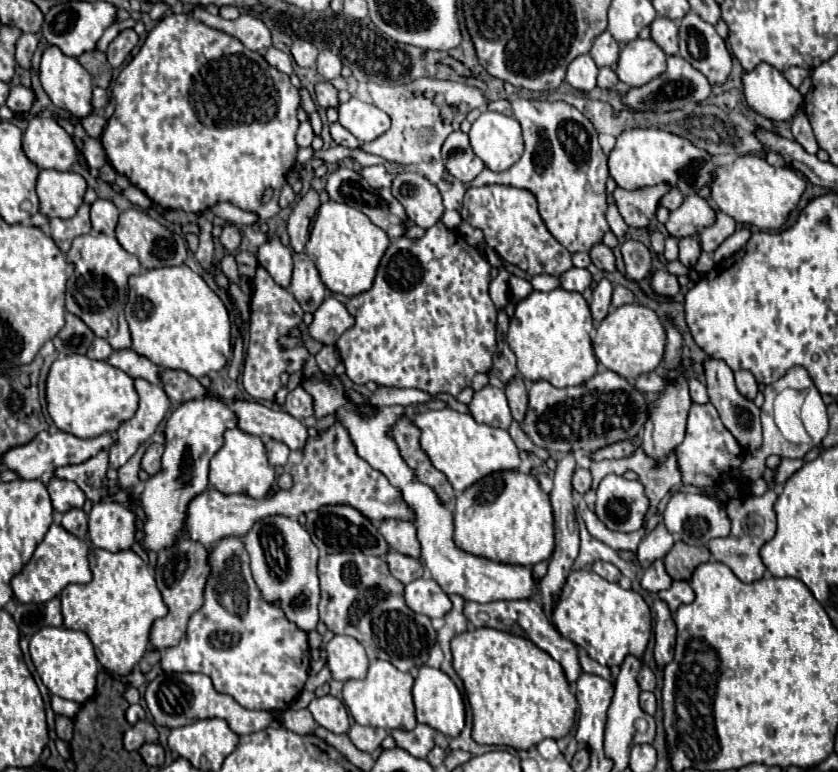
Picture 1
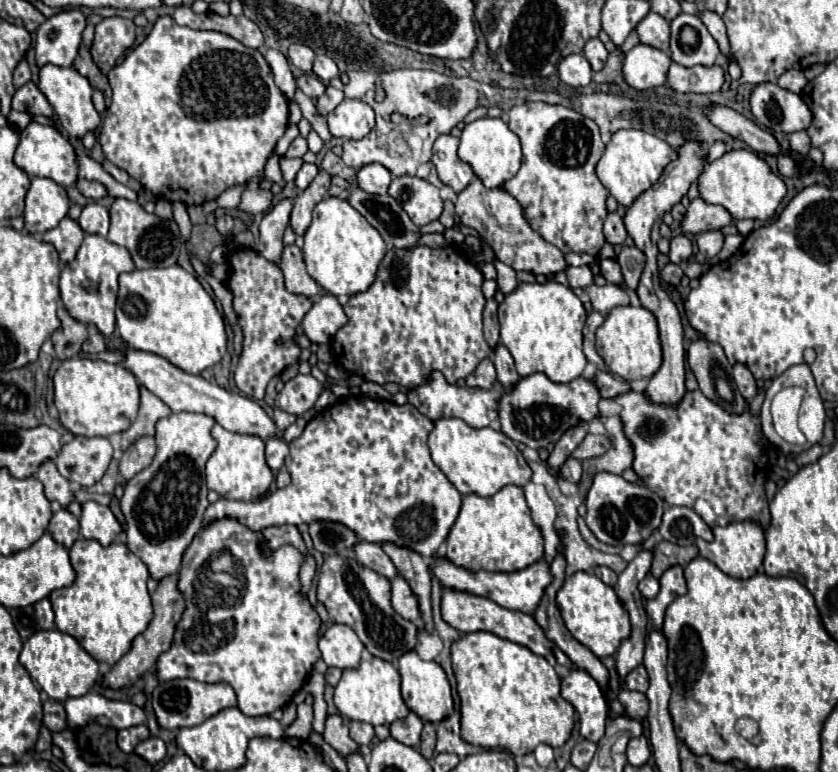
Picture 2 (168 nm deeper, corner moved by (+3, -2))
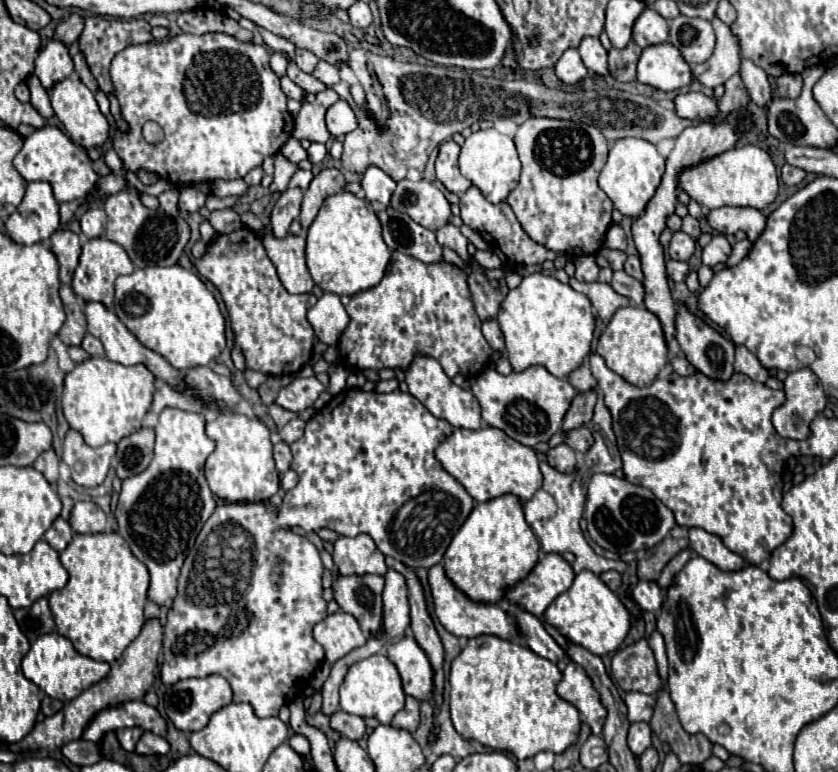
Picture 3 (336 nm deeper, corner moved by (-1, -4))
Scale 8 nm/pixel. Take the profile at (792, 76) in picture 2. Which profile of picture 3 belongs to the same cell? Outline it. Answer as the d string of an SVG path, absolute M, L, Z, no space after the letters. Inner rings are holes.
M781 75L777 79L777 87L775 87L775 95L777 97L789 97L789 99L795 99L799 97L801 93L801 87L803 87L803 79L801 75Z

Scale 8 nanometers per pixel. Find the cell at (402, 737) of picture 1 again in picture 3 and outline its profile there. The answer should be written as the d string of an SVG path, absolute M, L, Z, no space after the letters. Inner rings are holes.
M407 697L407 703L405 703L403 711L399 711L399 713L393 717L391 727L395 727L395 729L405 729L405 731L409 731L409 733L415 733L417 727L419 727L419 701Z

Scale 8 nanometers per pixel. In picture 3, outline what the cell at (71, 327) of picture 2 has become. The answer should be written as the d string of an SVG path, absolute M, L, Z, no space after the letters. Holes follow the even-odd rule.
M63 285L61 287L61 299L63 299L63 307L67 313L67 319L59 331L59 339L71 347L71 345L81 345L85 333L87 333L87 319L83 313L83 303L75 297L75 293Z

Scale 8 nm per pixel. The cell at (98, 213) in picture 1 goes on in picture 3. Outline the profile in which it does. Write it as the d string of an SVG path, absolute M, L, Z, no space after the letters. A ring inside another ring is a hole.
M93 207L93 209L87 209L85 215L79 219L81 221L81 231L87 239L93 239L93 237L101 237L105 233L105 223L107 223L107 215L101 207Z

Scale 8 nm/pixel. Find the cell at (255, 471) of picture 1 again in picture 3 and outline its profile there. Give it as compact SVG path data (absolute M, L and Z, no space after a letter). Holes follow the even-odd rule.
M239 413L217 415L207 423L207 435L217 443L215 451L205 463L205 477L211 491L225 501L267 501L279 489L279 473L273 461L273 445L269 441L269 429L255 419Z

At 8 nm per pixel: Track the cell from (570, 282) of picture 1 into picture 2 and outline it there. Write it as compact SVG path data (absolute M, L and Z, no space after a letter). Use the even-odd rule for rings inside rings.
M567 267L565 273L571 287L589 287L593 283L593 273L589 267Z

